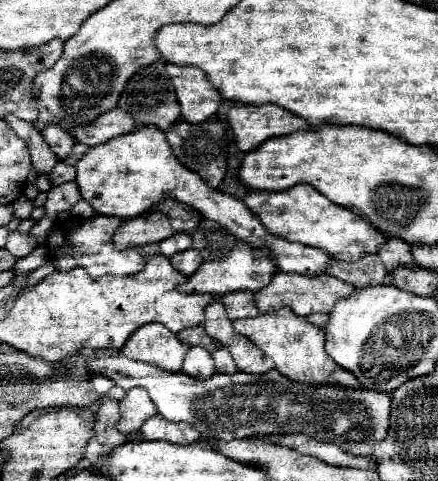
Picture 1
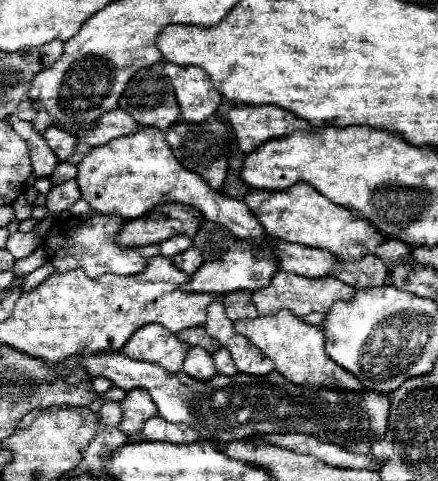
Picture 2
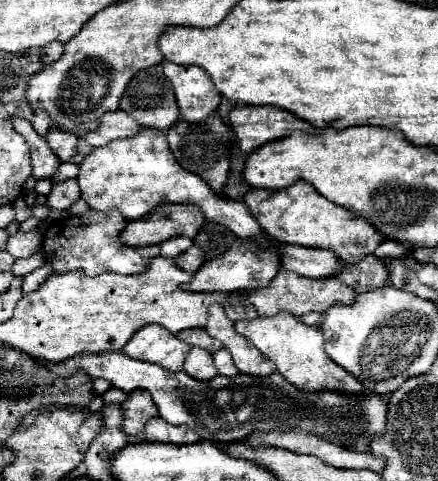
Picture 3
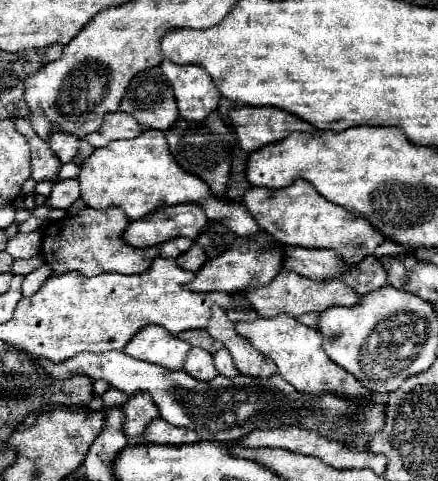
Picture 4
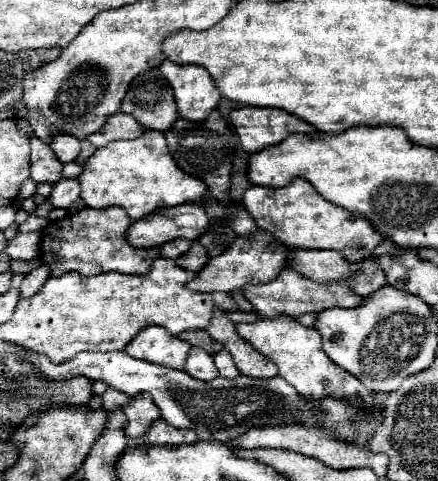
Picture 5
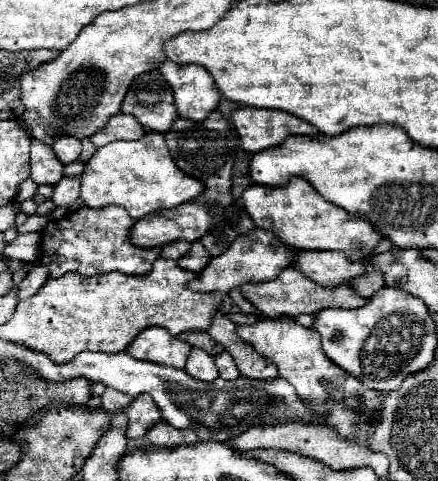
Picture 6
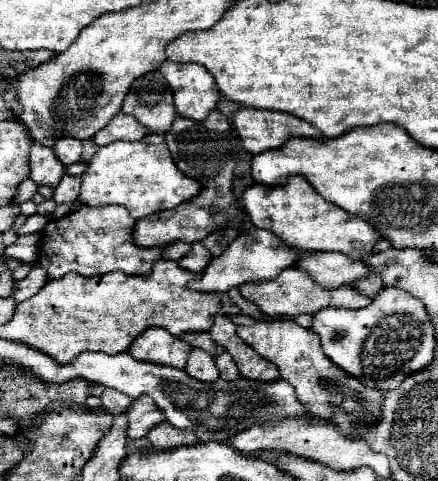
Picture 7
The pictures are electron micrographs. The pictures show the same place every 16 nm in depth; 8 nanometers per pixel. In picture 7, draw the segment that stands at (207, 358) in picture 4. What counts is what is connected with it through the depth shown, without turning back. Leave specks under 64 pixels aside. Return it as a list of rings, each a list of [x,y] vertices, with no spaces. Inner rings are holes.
[[[192,348],[190,356],[188,356],[186,372],[192,378],[202,380],[202,382],[214,382],[218,378],[218,368],[214,364],[214,358],[200,348]]]

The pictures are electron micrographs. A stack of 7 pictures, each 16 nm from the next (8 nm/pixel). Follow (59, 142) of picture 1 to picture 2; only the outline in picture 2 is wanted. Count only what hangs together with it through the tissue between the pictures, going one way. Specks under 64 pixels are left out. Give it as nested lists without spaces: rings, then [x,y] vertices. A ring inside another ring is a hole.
[[[48,126],[48,128],[44,130],[44,138],[46,138],[48,146],[54,150],[54,154],[56,154],[62,162],[72,156],[74,146],[78,144],[76,136],[72,136],[70,132],[64,132],[64,130],[58,128],[58,126]]]

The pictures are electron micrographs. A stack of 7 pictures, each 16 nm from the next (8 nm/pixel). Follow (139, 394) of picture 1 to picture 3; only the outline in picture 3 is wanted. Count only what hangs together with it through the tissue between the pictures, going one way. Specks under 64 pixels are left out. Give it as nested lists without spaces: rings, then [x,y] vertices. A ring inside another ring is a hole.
[[[130,392],[128,398],[120,404],[122,412],[124,412],[124,420],[120,424],[124,434],[140,434],[144,424],[158,416],[158,412],[154,410],[152,398],[148,396],[148,392]]]

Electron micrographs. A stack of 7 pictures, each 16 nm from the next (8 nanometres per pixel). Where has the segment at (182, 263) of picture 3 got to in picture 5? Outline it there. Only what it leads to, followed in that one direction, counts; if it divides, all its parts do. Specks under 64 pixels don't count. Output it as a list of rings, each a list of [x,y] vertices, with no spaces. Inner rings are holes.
[[[194,242],[192,248],[190,248],[184,256],[180,256],[180,258],[176,260],[176,264],[178,264],[180,268],[192,270],[192,272],[198,272],[206,262],[208,262],[208,254],[206,254],[206,250],[204,250],[198,242]]]

